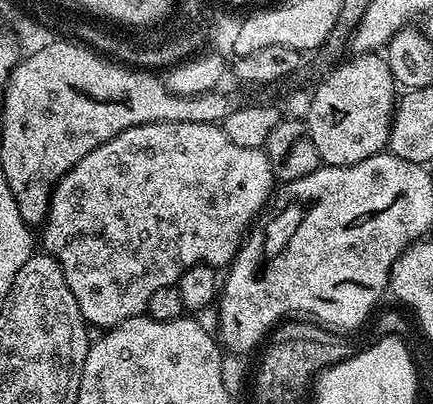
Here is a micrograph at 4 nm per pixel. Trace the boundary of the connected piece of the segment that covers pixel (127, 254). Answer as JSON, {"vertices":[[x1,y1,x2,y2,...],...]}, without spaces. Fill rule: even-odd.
{"vertices":[[156,121,139,127,131,127,115,135,115,139,107,139,107,143,95,147,91,155,83,155,83,159,79,159,79,163,75,163,75,167,71,167,71,171,67,171,63,179,59,179,59,183,49,197,49,213,45,216,45,224,40,226,39,241,40,244,41,241,45,244,42,245,44,252,50,253,59,263,59,267,63,267,67,287,71,287,71,295,75,295,75,303,79,303,79,311,85,322,89,325,98,325,104,331,132,317,142,316,153,292,159,287,176,285,185,269,196,265,228,266,240,249,255,218,268,206,274,192,273,168,264,148,252,149,231,143,231,139,227,139,224,128,220,124]]}

